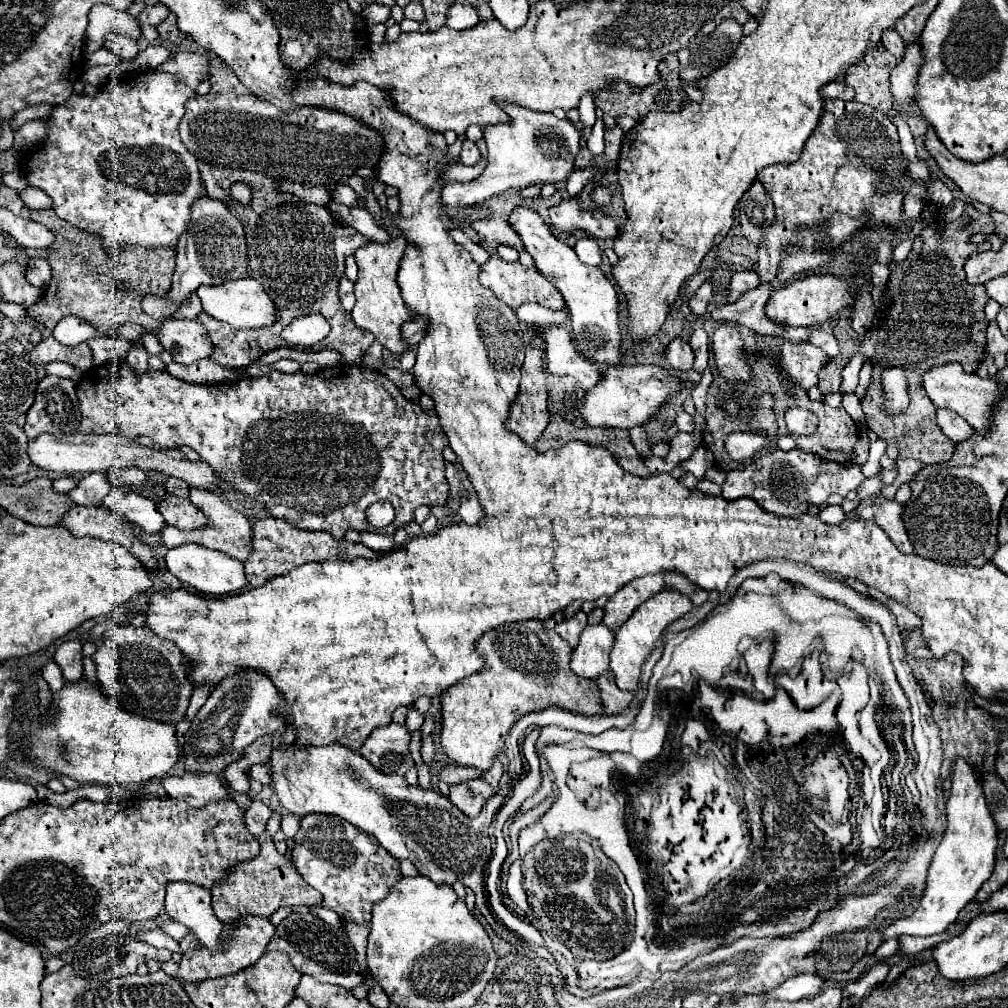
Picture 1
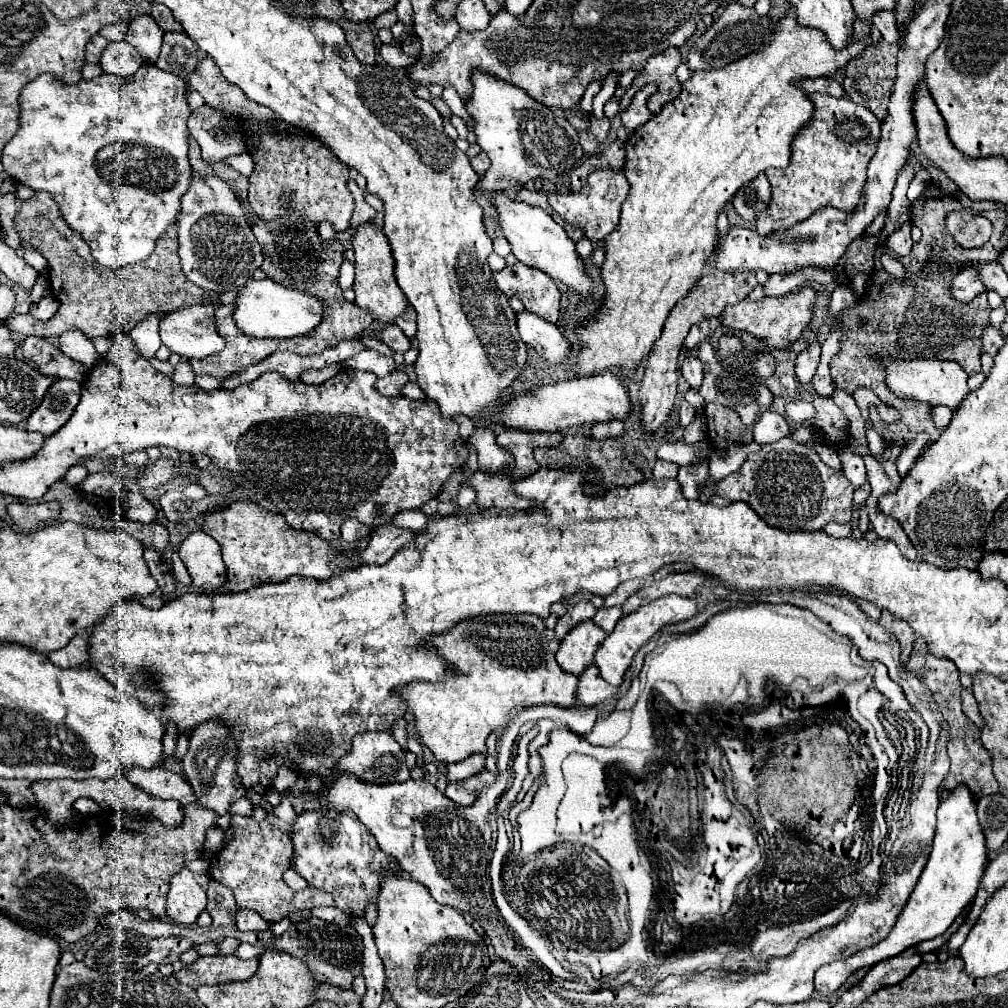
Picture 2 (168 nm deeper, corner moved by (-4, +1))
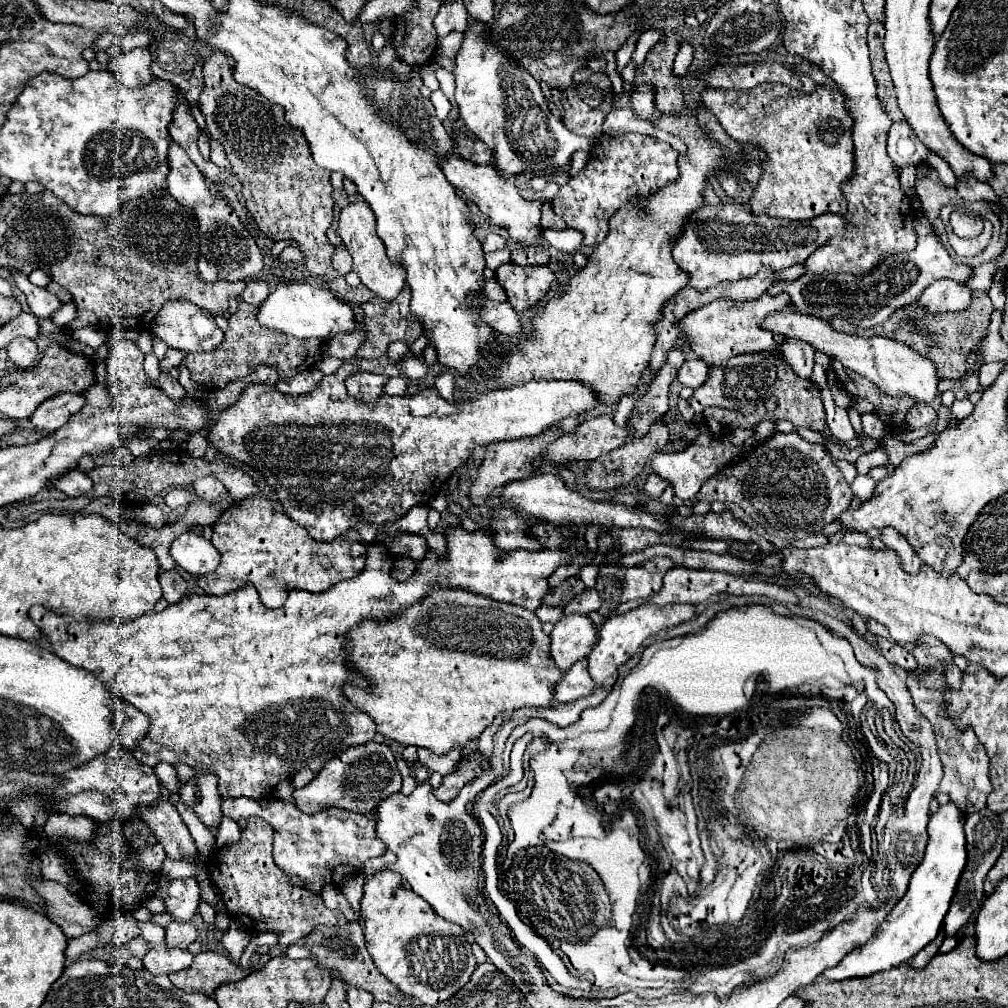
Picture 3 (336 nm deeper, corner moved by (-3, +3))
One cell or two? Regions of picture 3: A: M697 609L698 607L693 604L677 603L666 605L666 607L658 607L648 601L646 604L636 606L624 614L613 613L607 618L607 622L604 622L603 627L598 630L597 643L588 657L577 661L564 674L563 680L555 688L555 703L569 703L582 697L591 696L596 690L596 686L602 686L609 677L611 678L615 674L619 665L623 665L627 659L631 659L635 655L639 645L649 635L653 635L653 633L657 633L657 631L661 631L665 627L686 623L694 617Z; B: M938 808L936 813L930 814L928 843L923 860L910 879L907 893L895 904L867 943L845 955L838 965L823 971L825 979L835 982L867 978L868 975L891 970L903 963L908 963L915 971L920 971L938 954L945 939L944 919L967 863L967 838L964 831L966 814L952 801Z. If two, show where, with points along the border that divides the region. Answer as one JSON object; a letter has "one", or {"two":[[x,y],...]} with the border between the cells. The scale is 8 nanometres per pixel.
{"A":{"two":[[586,657],[587,670],[596,685]]},"B":{"two":[[942,928],[925,946],[907,962]]}}

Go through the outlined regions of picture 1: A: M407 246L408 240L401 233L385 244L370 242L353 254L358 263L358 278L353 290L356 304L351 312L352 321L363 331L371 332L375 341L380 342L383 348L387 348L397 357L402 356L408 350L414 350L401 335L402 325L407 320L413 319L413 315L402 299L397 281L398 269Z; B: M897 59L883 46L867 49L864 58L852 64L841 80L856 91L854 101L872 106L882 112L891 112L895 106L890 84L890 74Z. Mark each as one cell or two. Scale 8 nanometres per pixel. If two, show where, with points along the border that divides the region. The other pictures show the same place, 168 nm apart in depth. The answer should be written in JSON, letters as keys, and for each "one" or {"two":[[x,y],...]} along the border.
{"A":"one","B":"one"}

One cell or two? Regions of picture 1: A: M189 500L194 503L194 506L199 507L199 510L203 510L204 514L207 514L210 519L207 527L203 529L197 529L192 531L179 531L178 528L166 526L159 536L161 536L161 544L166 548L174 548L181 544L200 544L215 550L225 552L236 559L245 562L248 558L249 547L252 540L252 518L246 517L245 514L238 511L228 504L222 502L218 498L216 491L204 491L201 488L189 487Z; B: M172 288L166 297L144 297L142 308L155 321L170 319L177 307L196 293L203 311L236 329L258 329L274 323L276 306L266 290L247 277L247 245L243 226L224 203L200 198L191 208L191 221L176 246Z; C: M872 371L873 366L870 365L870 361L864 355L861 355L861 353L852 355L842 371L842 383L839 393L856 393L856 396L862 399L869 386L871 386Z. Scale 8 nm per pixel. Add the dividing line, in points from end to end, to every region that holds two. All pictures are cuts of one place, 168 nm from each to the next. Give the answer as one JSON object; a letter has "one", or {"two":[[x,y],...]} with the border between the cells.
{"A":"one","B":{"two":[[247,277],[231,279],[213,285],[202,284],[195,292]]},"C":{"two":[[867,359],[859,370],[855,392]]}}

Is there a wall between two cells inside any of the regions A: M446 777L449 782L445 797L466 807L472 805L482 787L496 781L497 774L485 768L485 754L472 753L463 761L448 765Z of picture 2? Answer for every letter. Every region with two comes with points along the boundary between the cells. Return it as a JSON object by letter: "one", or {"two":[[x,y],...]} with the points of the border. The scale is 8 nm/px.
{"A":{"two":[[485,768],[461,780],[449,782]]}}

